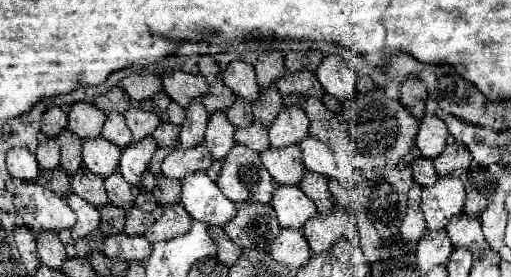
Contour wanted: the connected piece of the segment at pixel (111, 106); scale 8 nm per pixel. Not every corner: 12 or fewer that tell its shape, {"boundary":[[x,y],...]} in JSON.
{"boundary":[[113,87],[107,95],[95,97],[93,105],[105,115],[131,107],[123,89]]}

